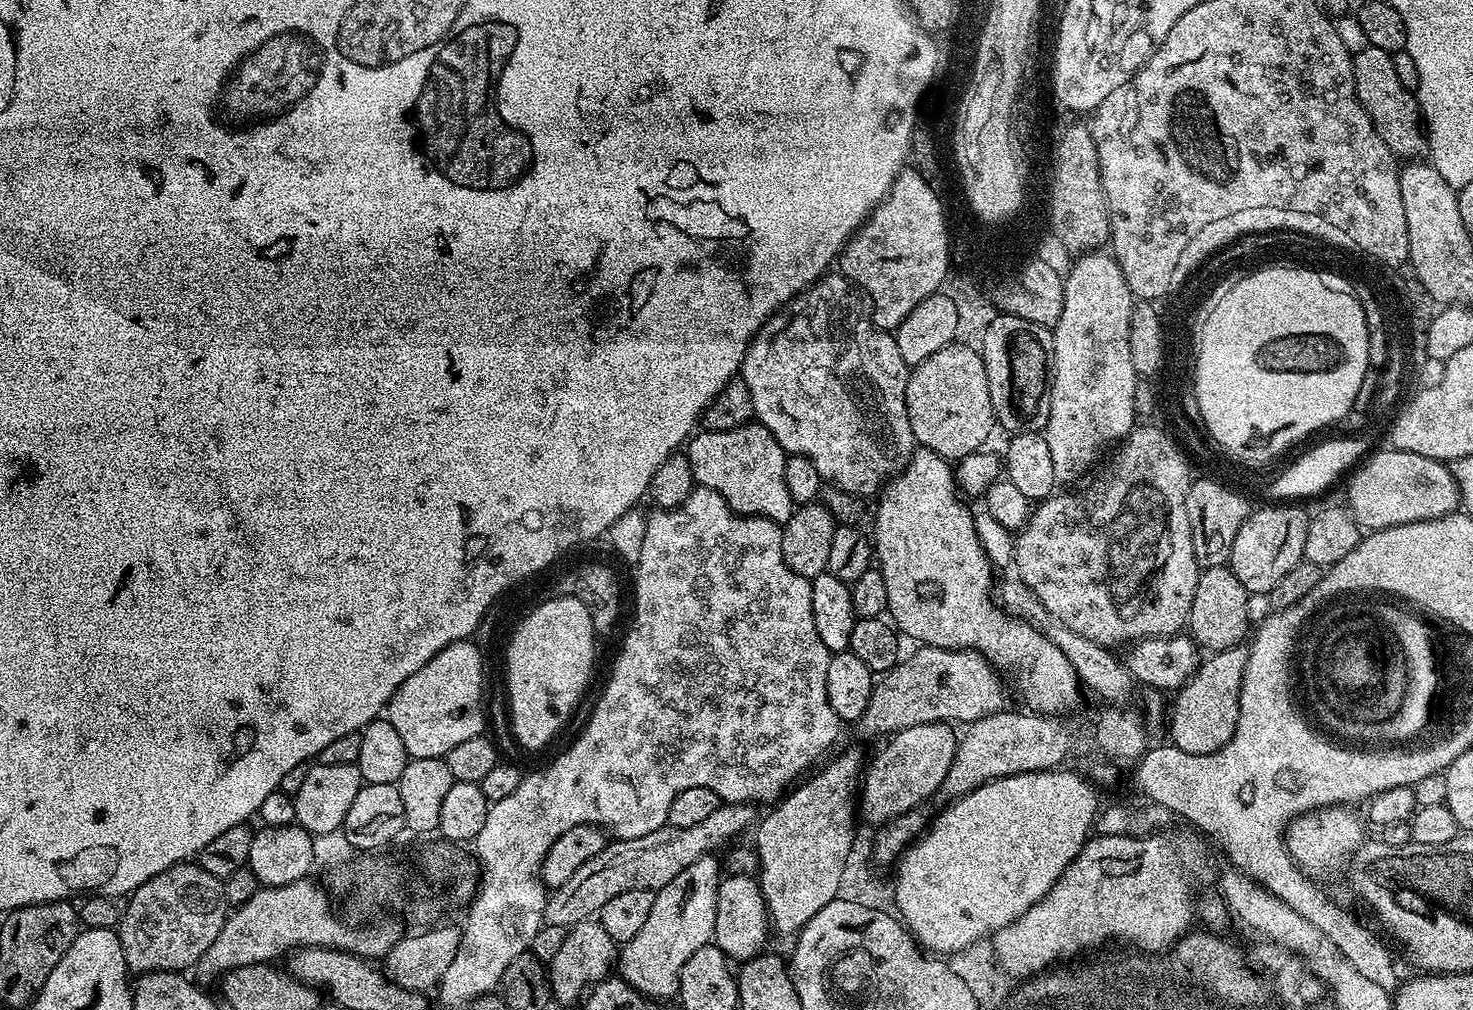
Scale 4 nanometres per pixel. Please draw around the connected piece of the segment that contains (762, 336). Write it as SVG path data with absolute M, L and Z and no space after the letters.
M843 274L832 275L821 276L806 291L798 293L794 299L789 300L783 310L768 318L768 323L752 337L744 360L740 363L738 376L739 379L746 382L746 386L750 390L750 398L754 402L756 411L755 419L762 426L766 426L766 430L770 430L770 434L774 434L777 442L784 447L785 453L793 456L805 456L807 460L814 462L821 481L840 487L852 495L870 498L872 495L875 497L897 473L907 466L908 459L911 458L917 447L914 434L910 430L910 418L906 410L906 382L910 365L902 358L902 354L898 354L898 342L895 335L891 331L877 328L873 324L871 315L866 311L865 301L852 281Z

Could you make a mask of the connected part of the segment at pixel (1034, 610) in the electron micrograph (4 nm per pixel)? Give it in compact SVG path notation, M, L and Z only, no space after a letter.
M1019 578L1011 579L1003 584L1001 590L1000 587L998 590L998 598L1004 610L1011 613L1012 616L1027 620L1039 627L1043 635L1050 638L1054 646L1058 647L1066 658L1069 658L1076 676L1087 689L1089 687L1102 699L1108 701L1106 703L1115 707L1120 708L1127 705L1126 702L1131 700L1134 687L1136 687L1136 681L1129 674L1127 665L1122 663L1121 659L1119 662L1111 649L1101 647L1100 644L1094 643L1092 639L1086 638L1080 632L1071 630L1062 621L1054 619L1038 600L1037 595L1025 583L1022 583Z

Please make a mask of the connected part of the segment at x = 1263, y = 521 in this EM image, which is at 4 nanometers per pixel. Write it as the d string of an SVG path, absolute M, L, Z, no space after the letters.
M1276 502L1268 507L1272 508L1249 511L1234 537L1227 563L1234 578L1238 578L1250 594L1271 593L1272 588L1278 586L1278 582L1282 582L1282 578L1304 559L1309 513L1296 508L1300 506L1292 502Z

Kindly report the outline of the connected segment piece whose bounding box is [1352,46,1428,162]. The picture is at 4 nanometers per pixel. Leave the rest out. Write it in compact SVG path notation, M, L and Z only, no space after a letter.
M1364 46L1360 53L1357 51L1352 58L1354 90L1358 102L1372 119L1374 130L1378 130L1382 142L1386 142L1386 146L1390 146L1392 153L1401 161L1412 162L1425 155L1428 138L1420 102L1409 89L1402 86L1402 82L1398 82L1392 57L1393 53L1371 46Z

